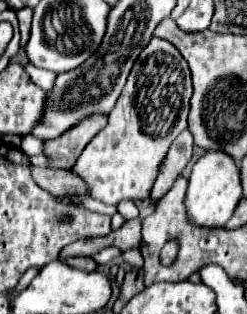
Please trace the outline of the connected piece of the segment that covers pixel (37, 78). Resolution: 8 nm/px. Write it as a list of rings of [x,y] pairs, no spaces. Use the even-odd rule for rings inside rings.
[[[24,64],[24,72],[32,78],[32,82],[42,88],[42,90],[52,90],[52,78],[56,78],[54,72],[48,72],[48,70],[40,70],[32,64]]]

